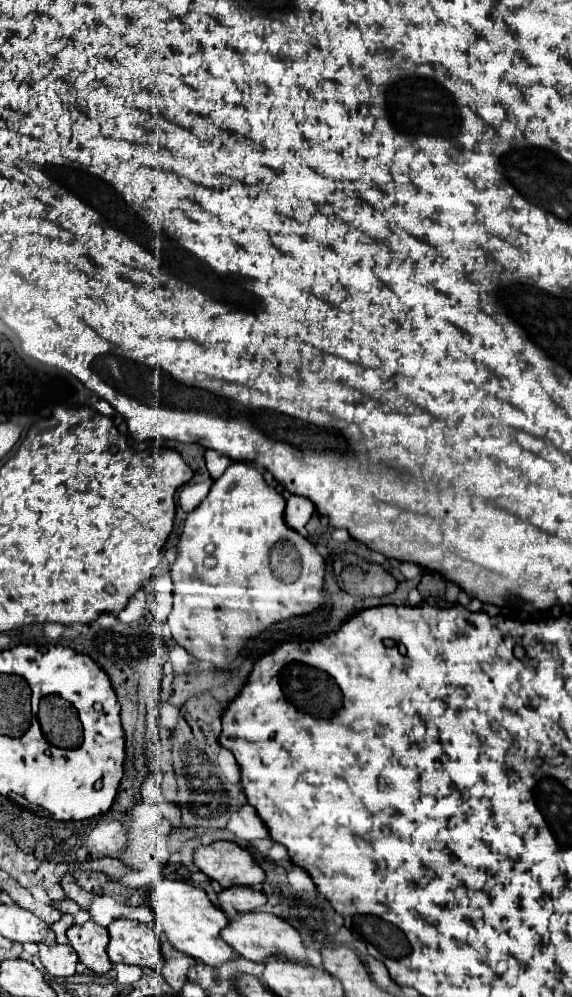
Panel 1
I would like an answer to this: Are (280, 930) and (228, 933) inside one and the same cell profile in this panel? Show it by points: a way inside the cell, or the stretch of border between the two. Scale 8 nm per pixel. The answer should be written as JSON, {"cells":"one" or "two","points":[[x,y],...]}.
{"cells":"one","points":[[254,934]]}

